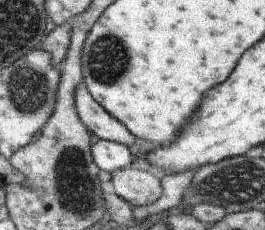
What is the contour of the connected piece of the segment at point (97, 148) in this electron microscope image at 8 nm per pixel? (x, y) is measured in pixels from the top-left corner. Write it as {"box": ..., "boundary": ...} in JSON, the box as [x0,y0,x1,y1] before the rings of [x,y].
{"box":[90,140,130,171],"boundary":[[[98,140],[90,146],[90,153],[95,166],[100,171],[111,171],[125,168],[130,164],[130,151],[128,146],[110,140]]]}

